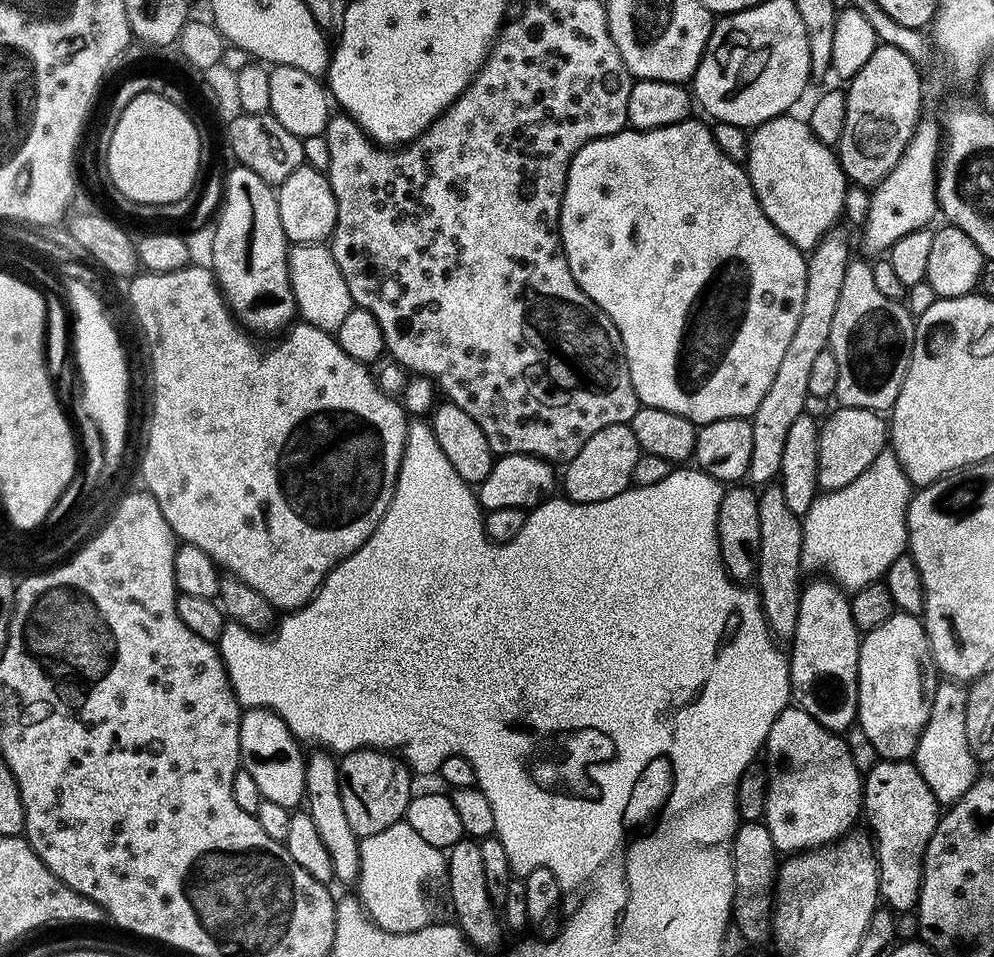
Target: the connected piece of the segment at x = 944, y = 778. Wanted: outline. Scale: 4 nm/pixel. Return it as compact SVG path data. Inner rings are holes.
M940 682L930 696L928 721L918 738L914 753L916 769L941 805L951 806L978 779L978 762L966 742L966 701L968 693L959 683Z

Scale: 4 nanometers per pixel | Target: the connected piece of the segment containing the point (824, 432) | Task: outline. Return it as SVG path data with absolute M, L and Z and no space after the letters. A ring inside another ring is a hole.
M861 408L835 409L837 412L829 414L820 424L820 437L817 440L817 478L816 483L824 492L833 492L839 488L850 486L858 474L878 458L880 452L885 451L890 440L890 428L885 417L874 410Z

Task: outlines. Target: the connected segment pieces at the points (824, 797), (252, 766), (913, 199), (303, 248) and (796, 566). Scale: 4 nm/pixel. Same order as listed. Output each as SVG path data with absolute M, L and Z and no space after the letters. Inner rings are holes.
M789 706L774 718L774 726L770 726L770 734L762 749L768 755L768 793L766 794L766 810L763 824L770 830L770 838L774 838L777 853L795 854L811 852L832 844L843 836L849 835L852 828L862 816L864 803L864 785L858 766L854 766L854 758L850 758L847 739L841 733L832 732L822 726L806 710L798 706Z
M249 708L241 715L240 729L238 730L238 746L240 747L240 767L243 771L254 778L254 783L258 786L261 797L276 802L280 806L292 810L304 799L304 783L306 774L304 773L305 753L300 753L302 749L301 741L297 740L293 732L282 722L278 714L274 714L268 708Z
M928 118L921 119L920 125L914 130L902 158L898 160L898 166L890 170L890 174L871 189L872 201L868 204L868 217L864 220L864 244L876 254L887 253L888 249L898 242L898 238L906 238L914 230L922 230L929 227L932 219L938 216L938 201L936 198L936 177L938 175L938 165L942 155L942 128Z
M324 244L295 245L288 253L288 273L292 278L299 319L305 324L318 326L318 330L336 333L354 305L346 278L342 278L342 270L338 270L338 262L334 262L331 247Z
M768 486L759 493L758 523L762 533L758 565L758 591L764 605L764 617L773 637L780 642L791 641L798 622L798 606L802 591L800 563L805 563L804 526L801 517L786 506L786 498L778 486Z

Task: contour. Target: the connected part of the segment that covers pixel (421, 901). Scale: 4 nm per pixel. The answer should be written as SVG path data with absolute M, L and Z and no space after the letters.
M407 822L387 826L378 834L360 841L360 878L358 899L368 919L387 932L422 930L433 919L428 909L428 883L446 868L443 851L412 829Z

